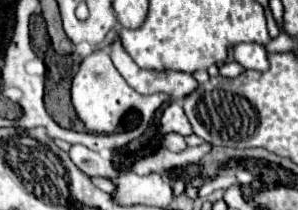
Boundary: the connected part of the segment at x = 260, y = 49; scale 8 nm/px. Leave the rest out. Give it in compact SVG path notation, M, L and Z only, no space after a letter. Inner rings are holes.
M241 43L233 49L235 61L241 63L245 69L267 71L269 69L269 53L261 43Z

